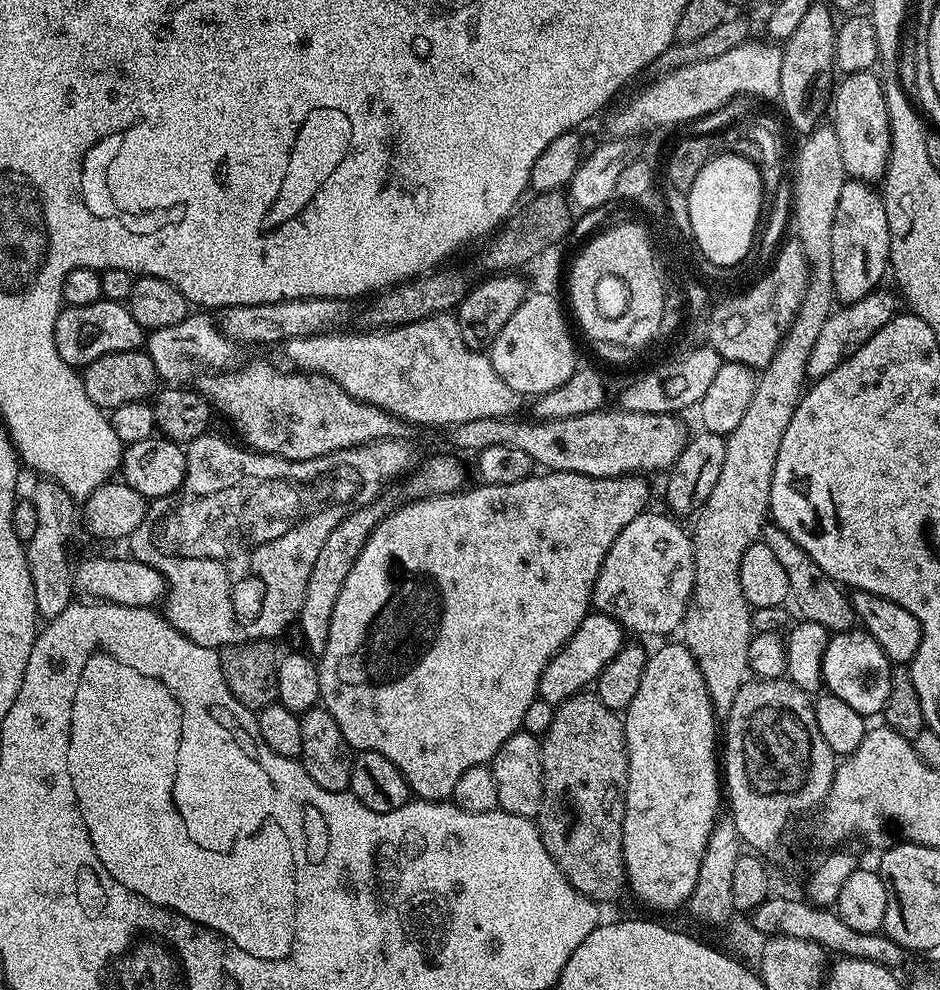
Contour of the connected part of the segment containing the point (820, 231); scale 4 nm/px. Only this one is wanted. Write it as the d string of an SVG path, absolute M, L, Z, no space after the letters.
M828 122L821 123L801 140L804 141L801 142L800 153L796 156L796 182L791 185L791 215L794 217L794 228L796 224L795 239L800 241L804 257L808 260L806 294L774 358L770 358L770 362L757 375L754 398L750 398L750 407L742 417L742 422L738 422L738 426L734 426L734 430L726 437L725 457L718 482L715 483L710 496L706 498L699 511L695 513L696 525L690 528L694 554L694 586L684 615L682 643L698 662L698 670L702 670L702 682L706 682L706 694L710 694L712 708L720 718L727 718L730 714L730 706L734 704L734 694L738 694L738 690L750 676L748 655L754 635L754 612L746 594L742 594L740 581L742 554L746 554L746 550L766 527L766 521L770 516L768 503L770 486L774 478L774 462L778 462L778 446L782 442L782 434L786 434L786 426L790 426L790 418L794 410L800 404L800 397L806 391L810 350L814 350L818 333L822 330L822 326L826 326L826 318L834 311L830 230L834 230L834 210L838 210L838 194L842 194L842 186L846 179L842 149L838 146L836 129Z

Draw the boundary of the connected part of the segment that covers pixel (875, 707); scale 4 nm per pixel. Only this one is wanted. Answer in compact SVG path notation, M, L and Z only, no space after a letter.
M863 630L834 632L828 637L826 654L822 658L823 687L831 695L842 698L852 709L858 710L866 718L883 713L886 698L890 696L893 663L874 642L874 638Z

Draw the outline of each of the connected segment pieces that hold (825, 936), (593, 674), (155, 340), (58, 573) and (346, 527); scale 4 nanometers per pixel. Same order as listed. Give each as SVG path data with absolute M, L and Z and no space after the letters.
M792 894L783 896L769 895L757 908L750 913L750 919L757 930L765 938L771 936L785 936L786 938L798 938L809 940L824 948L829 953L839 954L841 957L853 956L869 960L875 964L883 964L886 968L895 969L906 959L905 953L893 942L889 936L880 932L863 932L862 930L850 930L846 922L832 908L814 908L807 900L797 898Z
M595 610L589 611L561 652L550 658L546 670L542 670L539 699L558 706L563 700L569 700L571 696L576 696L589 686L595 685L602 670L606 670L614 654L618 654L618 650L623 648L625 643L626 630L617 620Z
M200 310L197 313L197 316L196 313L189 314L174 326L153 328L147 333L146 351L150 362L154 362L157 377L169 385L183 385L192 375L195 377L201 371L200 367L204 367L204 370L228 370L237 363L237 345L220 331L215 319L207 311Z
M51 478L37 479L30 499L34 510L38 510L38 527L34 538L26 541L30 582L34 582L34 606L36 615L47 622L58 618L66 606L74 603L74 564L68 561L68 543L72 540L76 528L78 532L78 504L72 495Z
M373 502L364 508L351 512L334 530L330 530L330 538L322 545L322 551L314 562L314 570L310 570L310 582L306 582L306 594L302 598L298 628L304 635L303 647L313 657L318 658L326 650L326 638L330 638L330 618L334 618L334 605L338 603L338 594L342 594L342 582L346 582L346 574L350 574L350 566L358 558L362 546L370 538L370 534L386 515L386 508L380 502Z

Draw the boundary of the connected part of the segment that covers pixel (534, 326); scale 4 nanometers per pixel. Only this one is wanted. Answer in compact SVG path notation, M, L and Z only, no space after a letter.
M532 292L525 296L522 306L514 310L514 318L502 326L498 338L490 346L492 365L498 370L498 378L525 398L558 390L558 386L562 386L578 367L576 348L572 345L572 336L568 333L568 324L558 301L550 294Z

